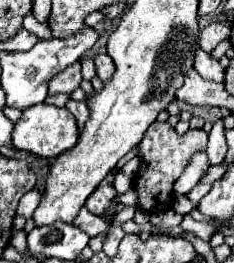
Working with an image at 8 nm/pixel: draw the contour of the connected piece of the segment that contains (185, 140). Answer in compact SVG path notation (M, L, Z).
M154 122L142 142L138 144L138 158L140 168L132 178L132 186L138 192L138 208L152 214L170 210L174 204L174 182L178 174L182 174L182 166L186 166L186 158L194 154L194 150L204 150L208 142L208 134L204 130L188 130L186 134L176 134L176 130L168 122Z

